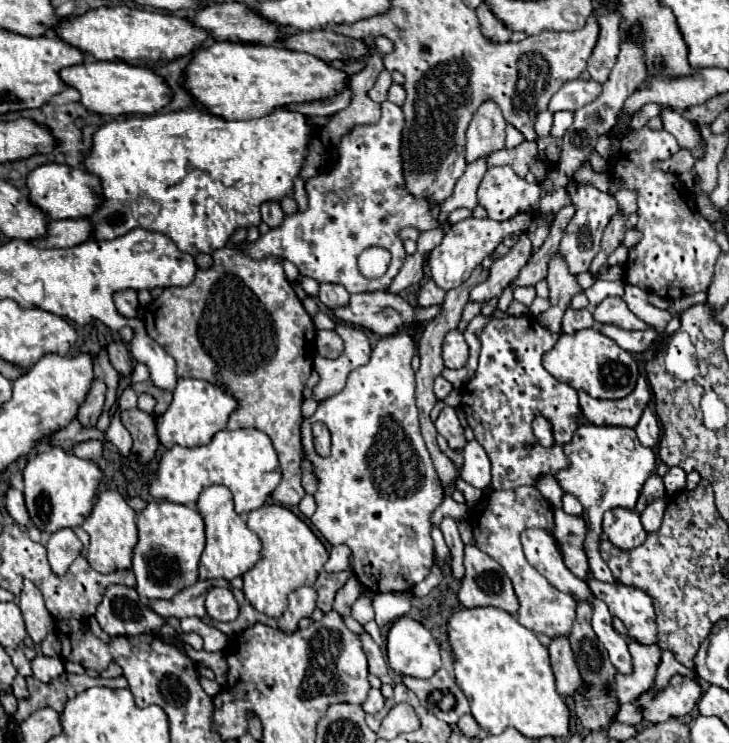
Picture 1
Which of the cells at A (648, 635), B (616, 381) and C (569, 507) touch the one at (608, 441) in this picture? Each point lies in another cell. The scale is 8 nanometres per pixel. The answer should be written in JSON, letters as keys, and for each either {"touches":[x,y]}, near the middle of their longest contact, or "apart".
{"A":{"touches":[603,581]},"B":"apart","C":{"touches":[578,500]}}

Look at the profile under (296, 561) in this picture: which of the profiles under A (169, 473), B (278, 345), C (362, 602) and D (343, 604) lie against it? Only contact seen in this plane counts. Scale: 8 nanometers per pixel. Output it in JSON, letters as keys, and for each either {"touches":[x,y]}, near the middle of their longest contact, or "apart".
{"A":{"touches":[258,507]},"B":{"touches":[281,504]},"C":"apart","D":"apart"}

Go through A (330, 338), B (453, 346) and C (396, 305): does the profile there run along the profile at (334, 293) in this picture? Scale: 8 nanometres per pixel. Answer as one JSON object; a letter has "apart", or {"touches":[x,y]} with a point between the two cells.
{"A":"apart","B":"apart","C":{"touches":[344,305]}}

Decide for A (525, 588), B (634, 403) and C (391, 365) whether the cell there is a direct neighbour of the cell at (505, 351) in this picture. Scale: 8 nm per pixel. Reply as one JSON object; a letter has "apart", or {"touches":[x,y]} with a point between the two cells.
{"A":{"touches":[513,487]},"B":{"touches":[578,401]},"C":"apart"}

